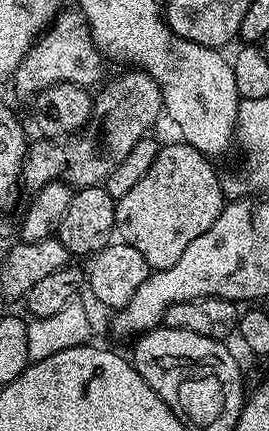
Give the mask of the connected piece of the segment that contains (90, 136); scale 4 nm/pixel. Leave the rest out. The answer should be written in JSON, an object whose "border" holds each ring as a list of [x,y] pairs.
{"border":[[[142,70],[123,71],[127,72],[121,73],[116,80],[109,81],[110,79],[108,79],[98,89],[98,91],[100,90],[99,96],[97,92],[93,100],[94,119],[90,121],[86,130],[62,138],[38,138],[39,140],[30,141],[27,157],[23,159],[21,177],[22,183],[26,187],[28,184],[29,189],[36,190],[44,188],[46,184],[54,180],[62,180],[63,183],[72,185],[76,189],[102,185],[107,176],[113,174],[113,170],[117,166],[121,166],[121,162],[125,162],[125,158],[129,158],[129,150],[133,150],[133,146],[137,146],[137,142],[141,142],[141,138],[152,131],[151,127],[158,122],[159,116],[161,120],[164,115],[163,95],[159,89],[159,83],[148,72]]]}

